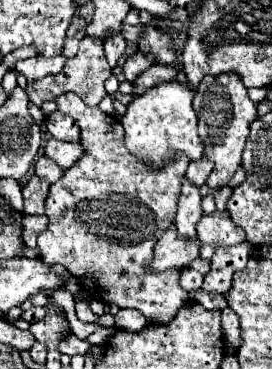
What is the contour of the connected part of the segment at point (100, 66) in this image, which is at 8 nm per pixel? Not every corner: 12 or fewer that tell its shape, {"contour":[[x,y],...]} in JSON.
{"contour":[[82,38],[62,72],[28,82],[42,106],[64,92],[100,104],[112,68],[100,38]]}

